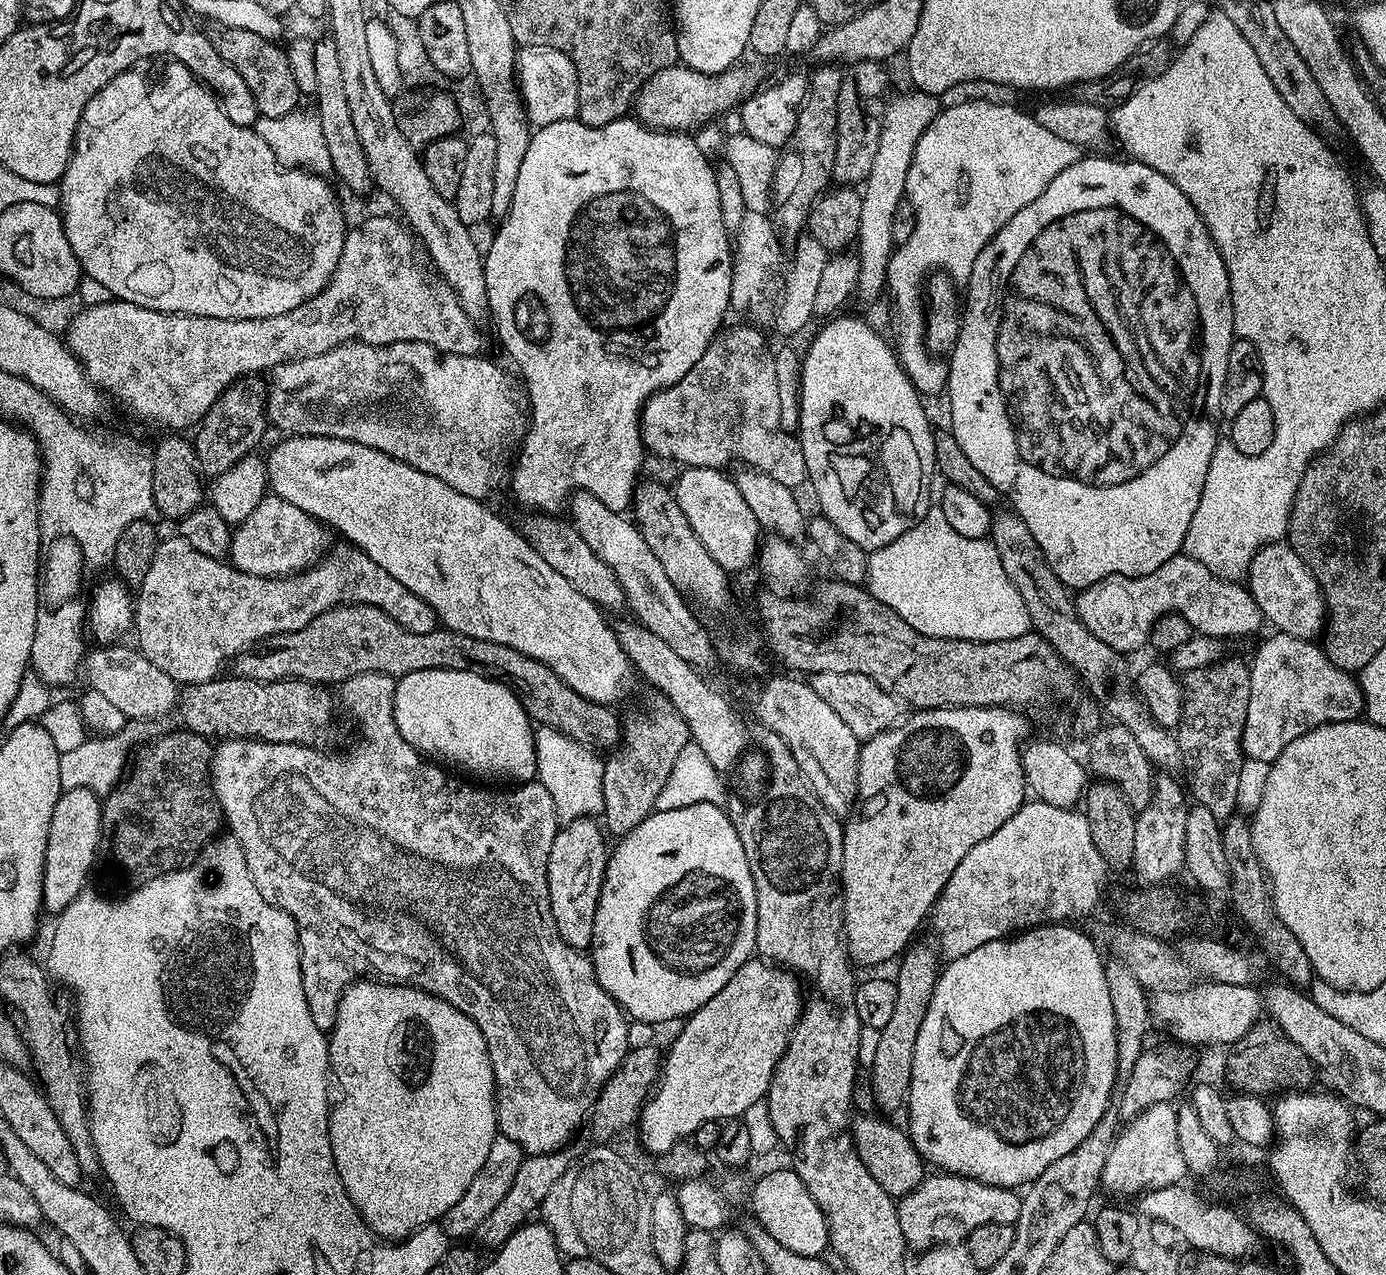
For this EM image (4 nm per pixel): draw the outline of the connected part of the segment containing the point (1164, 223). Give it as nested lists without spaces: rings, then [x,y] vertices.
[[[1085,155],[1078,162],[1074,162],[1074,166],[1062,170],[1062,174],[1058,174],[1058,178],[1054,178],[1054,182],[1050,182],[1050,186],[1046,186],[1046,190],[1042,190],[1042,194],[1038,194],[1038,198],[1034,198],[1030,206],[1022,206],[1022,210],[1018,210],[1018,214],[1014,214],[1014,218],[1010,218],[1010,222],[1006,222],[1006,226],[1002,226],[1002,230],[998,230],[998,234],[992,236],[992,240],[984,247],[982,254],[978,254],[974,262],[974,270],[966,282],[968,304],[966,300],[962,308],[960,333],[946,360],[948,365],[946,399],[948,398],[948,416],[952,419],[950,431],[954,434],[954,438],[958,438],[958,446],[962,446],[966,458],[970,458],[970,463],[986,477],[986,482],[990,482],[990,486],[997,488],[1006,500],[1008,496],[1009,502],[1012,503],[1009,504],[1011,511],[1020,516],[1022,522],[1026,522],[1030,534],[1034,534],[1038,546],[1042,546],[1042,554],[1046,554],[1046,562],[1050,562],[1050,570],[1054,570],[1054,574],[1058,574],[1058,578],[1070,590],[1085,588],[1107,576],[1145,576],[1158,570],[1162,562],[1170,562],[1170,558],[1181,555],[1186,530],[1190,530],[1194,510],[1198,510],[1198,498],[1202,498],[1202,486],[1206,486],[1210,458],[1214,454],[1218,441],[1216,419],[1219,421],[1222,416],[1220,403],[1226,382],[1226,362],[1234,339],[1230,282],[1226,274],[1226,266],[1222,262],[1222,254],[1217,250],[1216,243],[1212,241],[1212,235],[1209,234],[1204,219],[1198,214],[1190,198],[1186,198],[1186,194],[1182,194],[1182,190],[1178,190],[1178,186],[1174,186],[1170,178],[1158,174],[1158,170],[1141,164],[1139,160],[1123,159],[1107,160],[1104,156]]]

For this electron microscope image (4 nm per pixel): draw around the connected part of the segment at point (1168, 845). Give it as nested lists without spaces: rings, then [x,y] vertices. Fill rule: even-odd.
[[[1172,774],[1157,775],[1152,797],[1146,807],[1136,812],[1134,822],[1134,858],[1131,871],[1136,872],[1136,884],[1160,886],[1171,876],[1185,871],[1184,851],[1186,850],[1186,818],[1188,808],[1184,804],[1186,790],[1181,781]]]

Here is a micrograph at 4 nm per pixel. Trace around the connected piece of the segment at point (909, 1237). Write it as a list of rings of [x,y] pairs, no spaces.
[[[951,1174],[925,1175],[924,1181],[910,1194],[899,1197],[896,1209],[898,1223],[902,1225],[904,1243],[909,1249],[917,1248],[923,1254],[938,1244],[959,1244],[978,1226],[1010,1224],[1015,1226],[1022,1199],[1019,1191],[982,1184],[965,1176]]]

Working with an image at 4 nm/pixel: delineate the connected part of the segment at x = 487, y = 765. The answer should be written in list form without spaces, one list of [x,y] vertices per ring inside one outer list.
[[[414,670],[397,679],[392,701],[398,734],[402,734],[402,738],[406,738],[406,742],[410,742],[410,746],[414,746],[422,754],[445,765],[453,764],[448,765],[453,769],[461,768],[464,772],[485,776],[488,780],[527,784],[537,779],[533,721],[529,720],[520,700],[503,682],[487,680],[485,676],[466,670]]]

